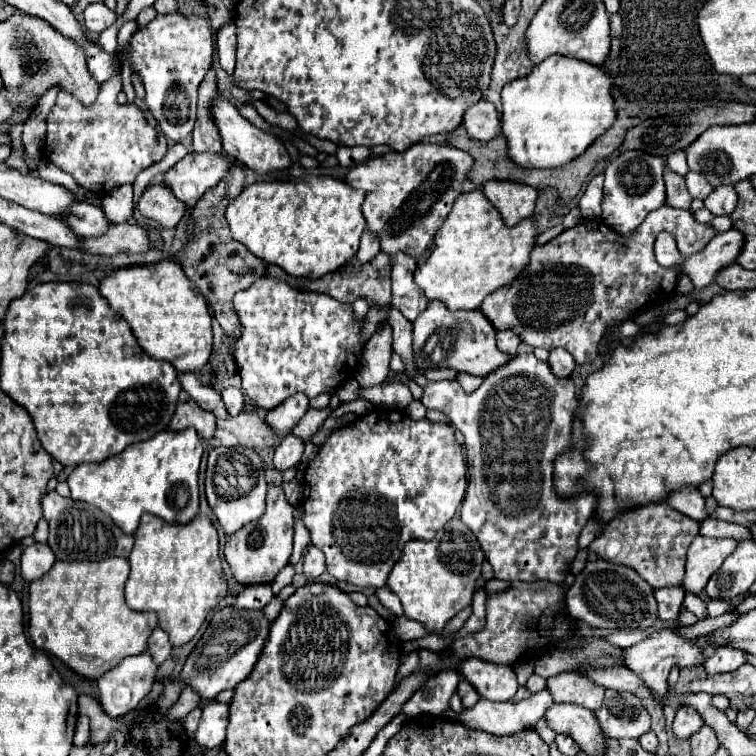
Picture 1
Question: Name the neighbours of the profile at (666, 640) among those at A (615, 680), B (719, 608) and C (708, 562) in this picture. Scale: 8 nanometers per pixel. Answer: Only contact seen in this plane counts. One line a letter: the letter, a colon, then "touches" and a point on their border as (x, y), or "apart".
A: touches (644, 681)
B: apart
C: apart

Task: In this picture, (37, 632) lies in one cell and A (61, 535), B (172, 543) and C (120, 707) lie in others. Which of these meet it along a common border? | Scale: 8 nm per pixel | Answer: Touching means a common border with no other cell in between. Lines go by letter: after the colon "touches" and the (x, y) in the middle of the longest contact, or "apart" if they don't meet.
A: touches (93, 561)
B: touches (125, 599)
C: touches (119, 663)

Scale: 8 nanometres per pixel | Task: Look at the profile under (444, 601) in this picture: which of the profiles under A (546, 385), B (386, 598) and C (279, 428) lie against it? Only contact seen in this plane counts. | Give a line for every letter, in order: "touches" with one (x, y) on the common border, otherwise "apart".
A: touches (474, 535)
B: touches (397, 597)
C: apart

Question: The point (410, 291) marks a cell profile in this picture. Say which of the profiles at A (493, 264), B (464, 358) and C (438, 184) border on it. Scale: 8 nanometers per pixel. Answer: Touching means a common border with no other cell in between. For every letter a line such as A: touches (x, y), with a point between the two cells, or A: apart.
A: touches (416, 282)
B: touches (421, 313)
C: touches (405, 254)

